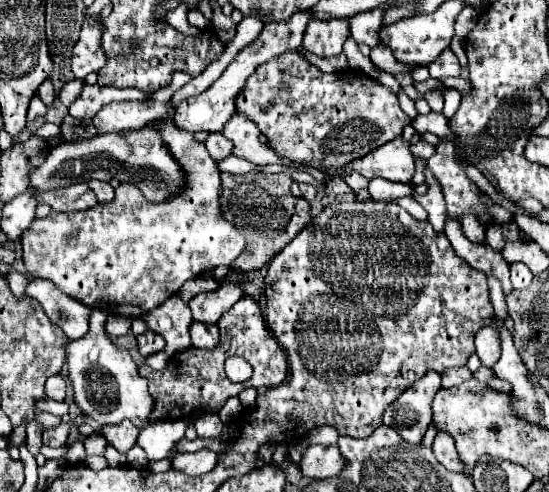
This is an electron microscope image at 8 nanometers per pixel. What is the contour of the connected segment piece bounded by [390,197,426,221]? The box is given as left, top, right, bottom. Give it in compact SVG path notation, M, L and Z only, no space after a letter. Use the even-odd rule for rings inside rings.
M398 197L398 199L390 199L392 203L396 203L396 205L400 205L400 207L404 207L412 217L416 217L416 219L426 219L426 211L424 211L424 207L420 207L420 203L418 201L414 201L412 197Z

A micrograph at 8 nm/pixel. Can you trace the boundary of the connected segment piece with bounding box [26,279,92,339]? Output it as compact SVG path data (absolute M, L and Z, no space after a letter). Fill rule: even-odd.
M30 279L26 295L36 299L52 323L62 327L68 339L80 339L88 331L90 307L76 303L46 279Z

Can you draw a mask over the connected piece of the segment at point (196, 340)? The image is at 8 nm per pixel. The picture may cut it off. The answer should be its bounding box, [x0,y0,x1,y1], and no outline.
[190,321,218,349]

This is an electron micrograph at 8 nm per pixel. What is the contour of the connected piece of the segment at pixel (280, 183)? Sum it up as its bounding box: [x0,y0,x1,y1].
[222,173,310,271]

